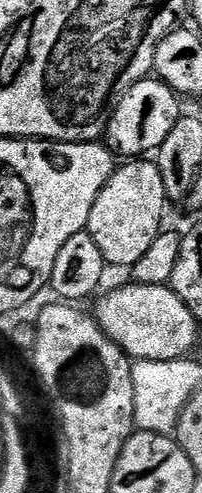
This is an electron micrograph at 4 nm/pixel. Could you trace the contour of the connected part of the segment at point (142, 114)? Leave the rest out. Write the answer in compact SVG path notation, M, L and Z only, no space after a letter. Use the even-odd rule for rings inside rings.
M150 76L135 83L119 99L119 104L107 123L105 133L107 147L123 158L141 158L158 151L183 115L180 103L182 101L178 93L156 77Z

